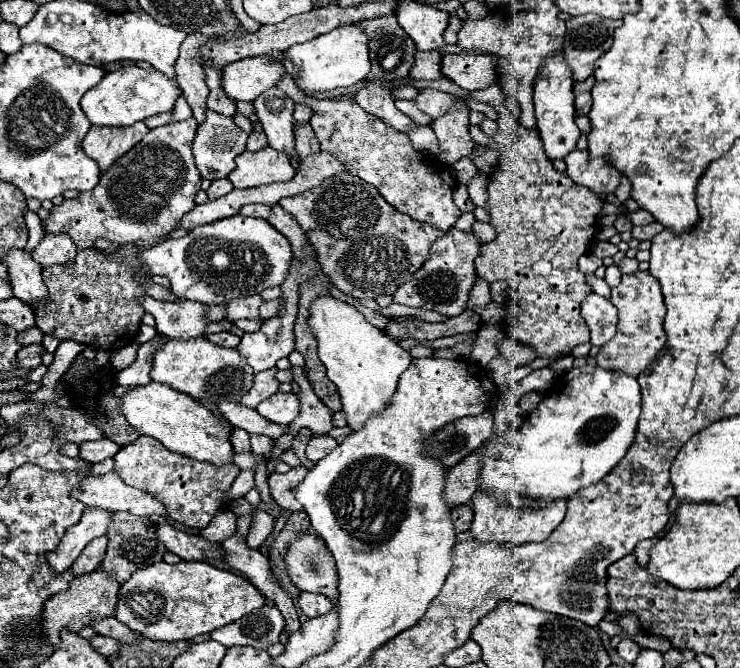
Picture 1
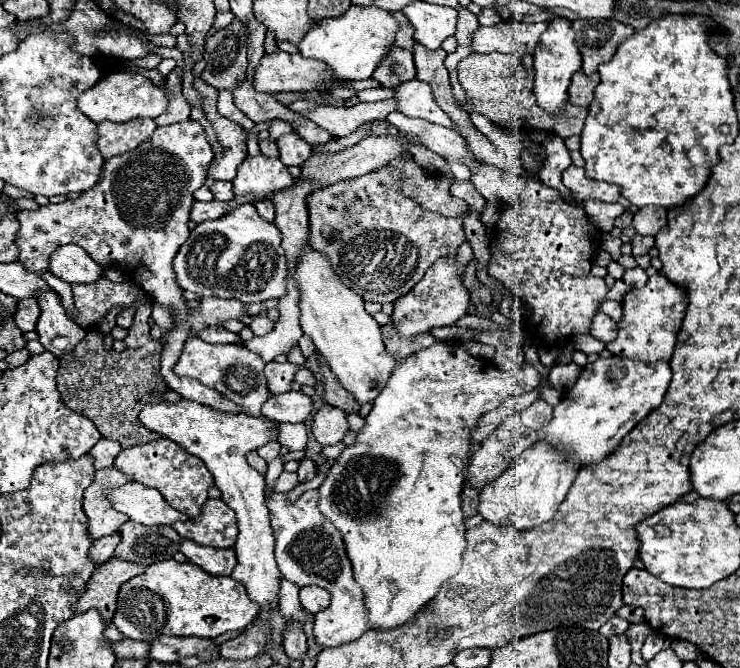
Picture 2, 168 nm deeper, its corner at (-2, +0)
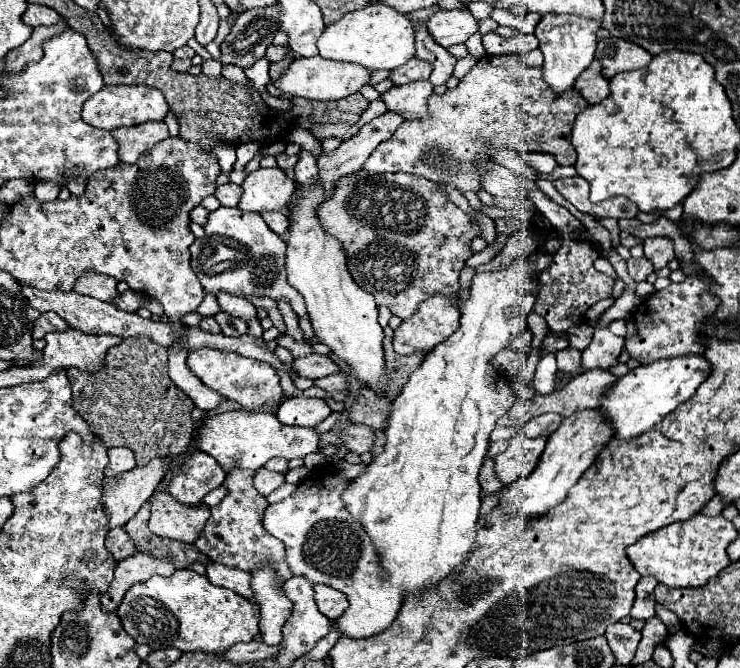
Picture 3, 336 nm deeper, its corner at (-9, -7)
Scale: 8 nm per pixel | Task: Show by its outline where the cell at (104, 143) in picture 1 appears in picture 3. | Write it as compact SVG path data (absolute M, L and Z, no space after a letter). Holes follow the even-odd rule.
M144 122L130 128L112 130L114 140L118 142L120 162L136 162L140 154L150 150L160 140L168 138L168 126L164 122Z

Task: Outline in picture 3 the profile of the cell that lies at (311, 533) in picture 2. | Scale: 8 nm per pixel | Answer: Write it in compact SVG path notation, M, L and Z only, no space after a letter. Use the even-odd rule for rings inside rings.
M324 472L324 474L310 474L304 484L298 486L298 490L284 498L278 504L270 504L264 512L264 528L278 540L284 542L286 546L286 564L294 576L304 576L312 584L326 584L342 594L348 596L350 606L346 612L334 620L334 628L340 632L340 636L346 638L370 638L378 632L384 632L396 618L398 610L402 608L402 598L398 596L398 590L392 588L384 580L384 570L378 564L376 550L366 536L364 528L346 512L340 494L346 490L348 480L338 478L334 472Z

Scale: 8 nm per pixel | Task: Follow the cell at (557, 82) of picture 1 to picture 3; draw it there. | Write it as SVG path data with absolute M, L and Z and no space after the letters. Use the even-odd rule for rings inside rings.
M542 16L540 24L536 26L536 38L540 40L540 50L544 54L544 66L542 74L546 84L554 90L554 94L562 94L566 90L574 88L576 78L592 64L594 50L596 50L596 30L600 28L600 20L590 20L582 16Z

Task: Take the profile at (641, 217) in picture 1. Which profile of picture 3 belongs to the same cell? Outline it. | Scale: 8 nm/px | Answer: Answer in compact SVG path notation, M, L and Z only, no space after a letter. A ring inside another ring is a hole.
M654 236L644 240L644 254L654 264L656 270L664 268L670 260L674 260L674 242L668 236Z

